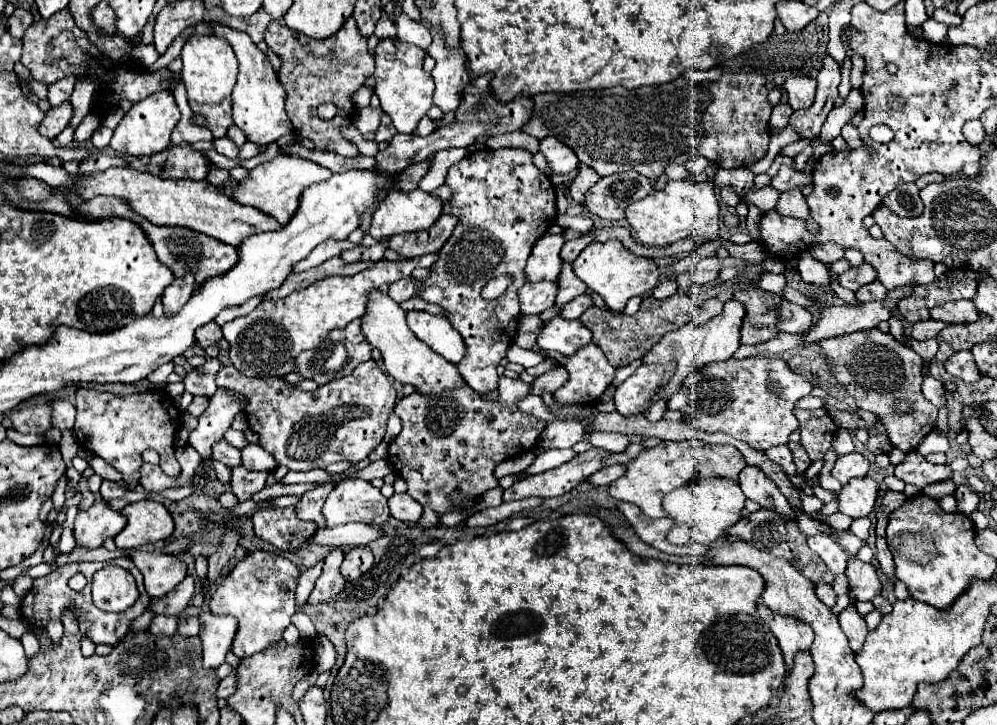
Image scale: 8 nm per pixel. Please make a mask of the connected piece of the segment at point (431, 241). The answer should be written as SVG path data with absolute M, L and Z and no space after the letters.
M442 214L440 220L430 230L416 232L416 234L404 234L404 236L392 236L388 240L388 248L392 248L394 252L398 252L404 258L424 256L424 254L430 254L430 252L438 254L440 248L450 238L456 222L458 222L456 216Z

